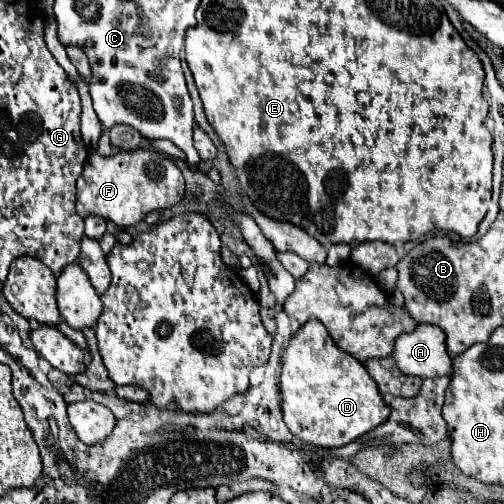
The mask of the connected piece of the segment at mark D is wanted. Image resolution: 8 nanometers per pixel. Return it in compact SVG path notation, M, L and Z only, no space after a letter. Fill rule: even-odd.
M316 318L300 326L282 354L280 400L288 430L312 446L344 446L388 418L388 406L364 364L340 350Z

